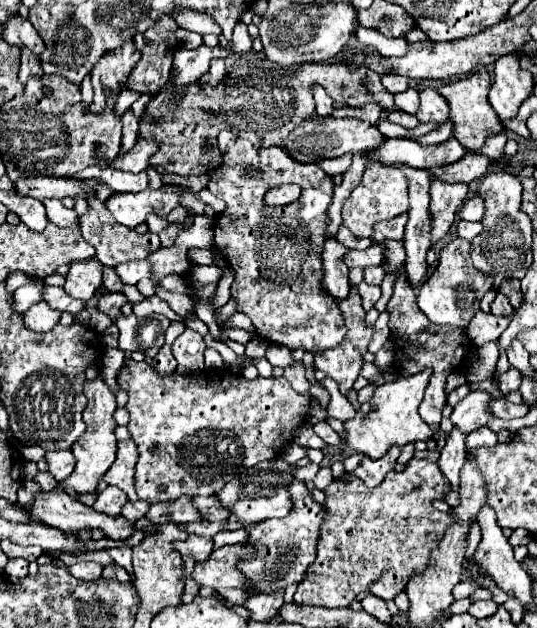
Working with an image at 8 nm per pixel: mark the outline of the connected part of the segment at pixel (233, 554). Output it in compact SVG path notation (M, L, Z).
M243 544L217 548L205 562L195 562L191 578L199 586L209 586L215 592L223 594L229 602L243 606L245 600L249 598L249 592L247 592L247 580L237 570L237 564L239 560L253 556L255 556L253 548Z

